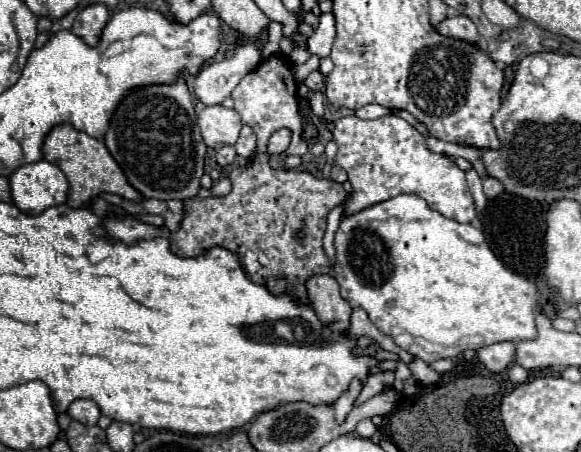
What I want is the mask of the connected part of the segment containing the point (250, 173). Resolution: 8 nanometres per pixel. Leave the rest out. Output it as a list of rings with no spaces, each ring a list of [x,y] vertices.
[[[269,148],[267,154],[257,154],[251,166],[233,168],[229,172],[233,188],[227,196],[189,198],[181,228],[171,234],[171,250],[177,256],[199,256],[211,246],[223,246],[241,258],[247,250],[261,250],[269,258],[269,266],[261,266],[251,280],[265,284],[273,294],[291,292],[305,302],[305,280],[311,274],[331,274],[333,270],[321,240],[327,214],[343,204],[347,192],[339,182],[319,180],[301,170],[273,170],[269,156],[277,152]]]

